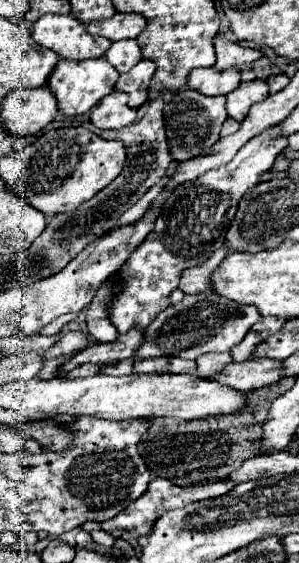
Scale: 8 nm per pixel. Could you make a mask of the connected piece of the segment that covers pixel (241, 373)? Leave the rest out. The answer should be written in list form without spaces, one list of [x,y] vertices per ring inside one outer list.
[[[252,358],[248,362],[232,362],[224,366],[224,370],[218,370],[212,376],[206,376],[210,380],[216,380],[224,386],[232,386],[234,390],[248,392],[254,388],[262,388],[268,384],[278,382],[282,376],[282,362],[276,362],[272,358]]]

